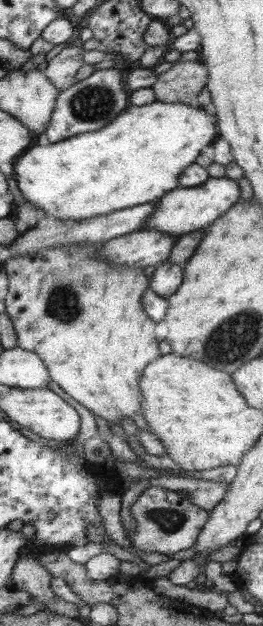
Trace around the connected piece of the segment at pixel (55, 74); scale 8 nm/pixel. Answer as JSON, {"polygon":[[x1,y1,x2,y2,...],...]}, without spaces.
{"polygon":[[70,45,64,48,47,65,45,75,59,92,77,83,77,71,86,63,83,61,83,48]]}

